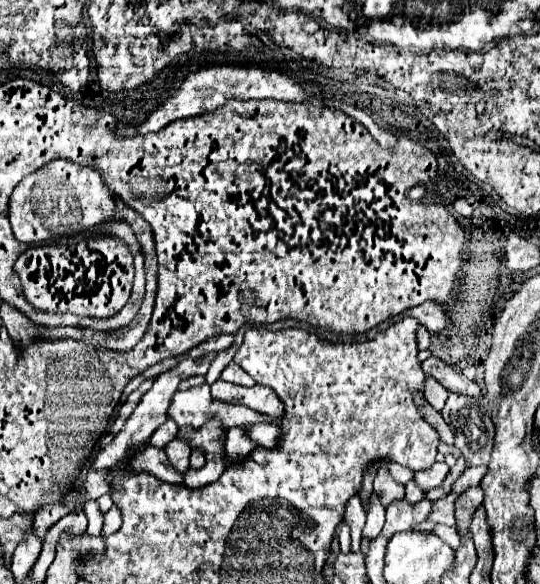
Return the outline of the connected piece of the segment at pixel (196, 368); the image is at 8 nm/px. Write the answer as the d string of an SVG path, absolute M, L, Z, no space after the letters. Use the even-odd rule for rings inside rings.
M208 353L208 355L202 355L202 357L198 357L198 359L184 359L184 361L180 361L174 369L170 369L170 371L158 375L156 381L154 381L154 385L152 385L152 389L140 399L138 407L134 409L134 413L130 415L130 419L126 421L126 425L122 427L122 431L114 437L114 441L112 441L106 449L102 449L102 451L96 455L96 459L94 459L94 463L92 463L92 469L94 469L94 471L104 471L104 469L116 465L118 461L122 461L122 457L126 457L126 453L136 453L142 445L146 445L146 441L152 437L152 433L154 433L162 423L166 423L166 419L168 419L166 411L168 411L168 405L170 405L170 399L172 399L174 391L178 389L178 383L180 383L182 379L186 379L186 377L192 377L192 375L206 375L206 371L208 371L208 367L210 367L210 363L212 363L214 357L216 357L216 353Z

